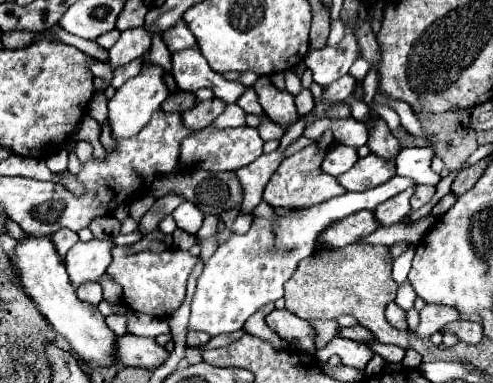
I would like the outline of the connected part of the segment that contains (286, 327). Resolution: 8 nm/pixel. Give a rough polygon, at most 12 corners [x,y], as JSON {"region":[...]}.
{"region":[[287,309],[271,311],[267,325],[301,353],[313,355],[317,333]]}

